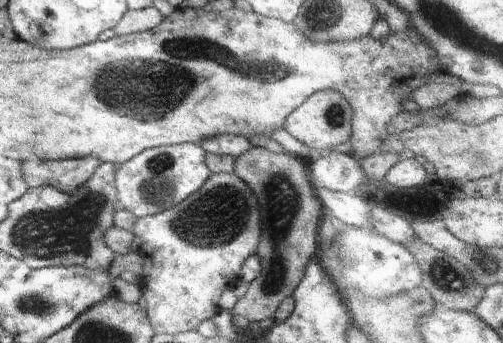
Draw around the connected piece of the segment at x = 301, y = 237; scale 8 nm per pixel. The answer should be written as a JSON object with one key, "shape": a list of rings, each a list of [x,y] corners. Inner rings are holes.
{"shape":[[[255,147],[241,155],[235,163],[235,175],[259,201],[261,235],[256,255],[261,263],[260,275],[251,283],[243,299],[237,301],[233,313],[250,320],[274,318],[281,301],[292,296],[304,279],[307,265],[319,246],[319,219],[322,204],[309,183],[308,167],[293,155],[275,153]],[[277,233],[283,233],[281,237]]]}

